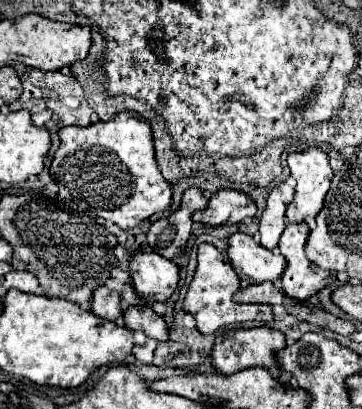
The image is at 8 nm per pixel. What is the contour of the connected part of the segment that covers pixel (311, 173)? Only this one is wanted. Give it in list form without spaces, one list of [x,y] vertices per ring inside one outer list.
[[[309,148],[305,152],[289,154],[287,164],[297,182],[295,200],[287,206],[287,220],[307,222],[319,214],[331,186],[333,170],[329,158],[321,148]]]

